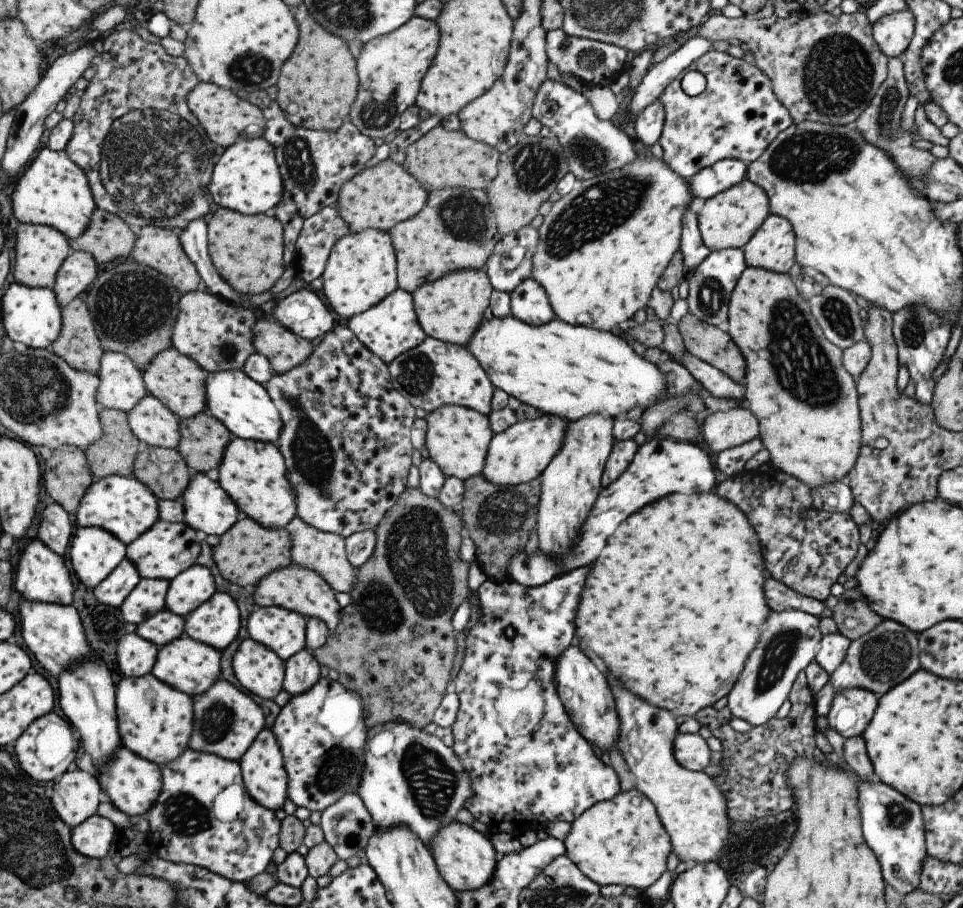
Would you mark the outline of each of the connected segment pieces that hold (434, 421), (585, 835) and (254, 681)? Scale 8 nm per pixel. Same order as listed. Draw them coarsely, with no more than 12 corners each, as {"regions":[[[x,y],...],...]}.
{"regions":[[[428,412],[424,446],[443,476],[479,475],[492,437],[486,415]],[[637,789],[596,802],[563,838],[597,886],[645,890],[672,850]],[[252,638],[231,666],[250,696],[272,700],[284,661]]]}

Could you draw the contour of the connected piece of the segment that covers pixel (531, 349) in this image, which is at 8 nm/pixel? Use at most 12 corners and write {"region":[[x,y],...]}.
{"region":[[511,314],[465,348],[566,421],[645,410],[662,374],[609,331]]}

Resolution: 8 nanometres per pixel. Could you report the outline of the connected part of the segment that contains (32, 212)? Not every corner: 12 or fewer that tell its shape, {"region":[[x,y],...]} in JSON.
{"region":[[40,148],[12,184],[19,223],[79,236],[96,206],[84,172]]}

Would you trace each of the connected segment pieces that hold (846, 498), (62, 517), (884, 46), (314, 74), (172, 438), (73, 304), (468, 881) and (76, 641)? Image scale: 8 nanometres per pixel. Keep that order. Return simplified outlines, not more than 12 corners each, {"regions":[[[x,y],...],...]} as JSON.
{"regions":[[[846,480],[810,490],[812,508],[848,512],[854,500]],[[41,511],[36,538],[60,557],[72,538],[68,512]],[[907,11],[880,16],[872,37],[886,57],[900,57],[914,33]],[[302,2],[275,101],[293,126],[337,130],[355,60]],[[146,394],[127,412],[142,446],[175,449],[178,417]],[[83,297],[60,309],[49,348],[96,374],[102,350]],[[455,819],[427,846],[452,891],[482,888],[499,856]],[[22,599],[25,646],[49,674],[95,655],[73,605]]]}

